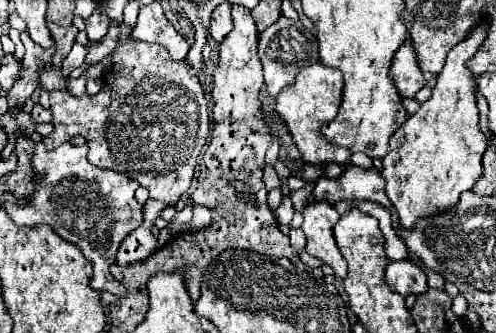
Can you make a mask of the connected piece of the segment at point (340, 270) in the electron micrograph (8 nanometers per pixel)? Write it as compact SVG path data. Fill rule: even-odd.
M310 202L304 208L304 224L302 230L306 234L306 252L310 256L316 256L324 264L334 268L334 274L344 278L348 274L346 260L340 254L332 228L338 222L338 212L328 202Z

